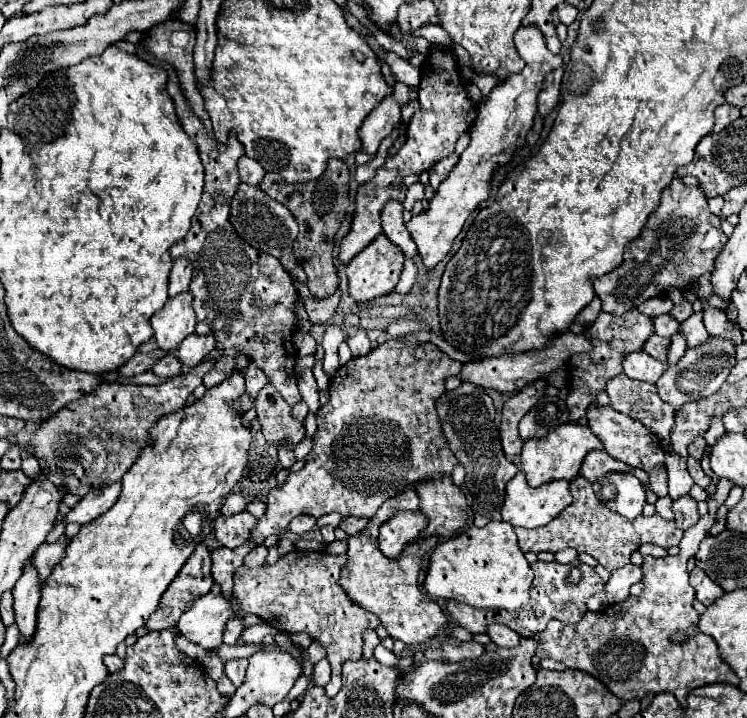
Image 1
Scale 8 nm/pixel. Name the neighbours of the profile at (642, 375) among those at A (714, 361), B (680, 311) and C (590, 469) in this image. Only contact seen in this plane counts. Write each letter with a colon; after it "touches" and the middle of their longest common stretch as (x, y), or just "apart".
A: touches (661, 375)
B: apart
C: apart

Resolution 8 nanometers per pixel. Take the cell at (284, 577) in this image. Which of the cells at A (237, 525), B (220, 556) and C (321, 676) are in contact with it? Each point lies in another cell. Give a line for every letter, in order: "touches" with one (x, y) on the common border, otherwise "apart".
A: apart
B: touches (232, 580)
C: touches (330, 670)

